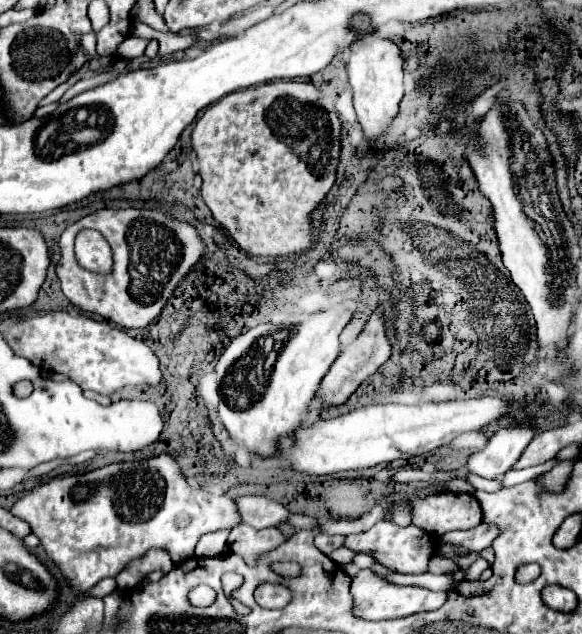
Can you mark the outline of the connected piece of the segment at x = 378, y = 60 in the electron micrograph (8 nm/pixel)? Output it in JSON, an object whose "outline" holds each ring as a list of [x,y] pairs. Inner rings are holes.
{"outline":[[[365,16],[353,18],[355,30],[359,30],[359,40],[351,44],[347,72],[349,72],[349,84],[353,88],[353,104],[357,112],[359,126],[363,130],[363,136],[369,144],[373,144],[377,138],[381,138],[389,126],[393,124],[395,116],[399,114],[399,102],[405,94],[403,88],[403,60],[399,56],[399,48],[383,38],[377,38],[369,30],[369,22]]]}

